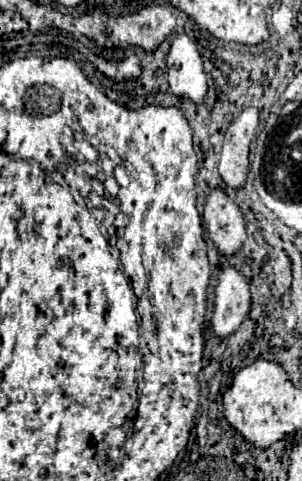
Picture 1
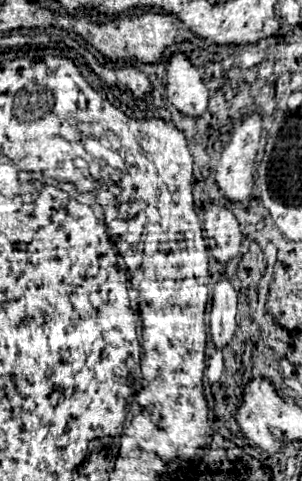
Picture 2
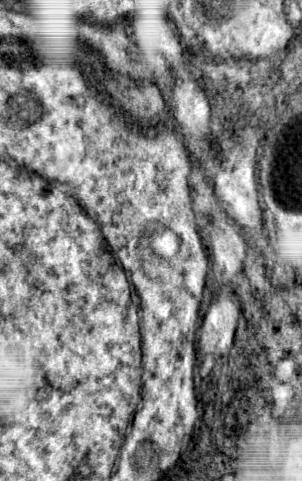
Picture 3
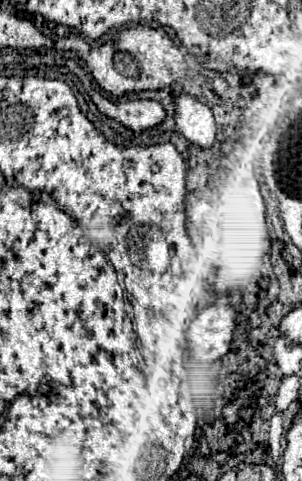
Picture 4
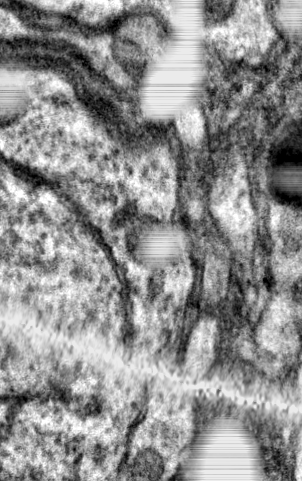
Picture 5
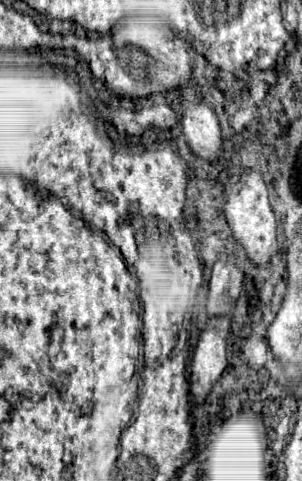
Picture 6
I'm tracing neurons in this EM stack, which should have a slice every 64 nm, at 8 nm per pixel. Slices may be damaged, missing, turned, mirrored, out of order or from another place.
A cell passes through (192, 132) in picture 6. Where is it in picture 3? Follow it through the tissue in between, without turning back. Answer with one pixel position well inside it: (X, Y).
(189, 107)

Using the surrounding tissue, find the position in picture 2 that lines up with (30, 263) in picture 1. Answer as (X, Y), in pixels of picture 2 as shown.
(28, 259)

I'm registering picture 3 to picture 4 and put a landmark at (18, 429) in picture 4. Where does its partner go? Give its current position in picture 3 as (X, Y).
(13, 426)

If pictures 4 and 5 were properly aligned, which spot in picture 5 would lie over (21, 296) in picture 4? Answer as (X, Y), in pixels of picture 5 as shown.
(19, 282)

